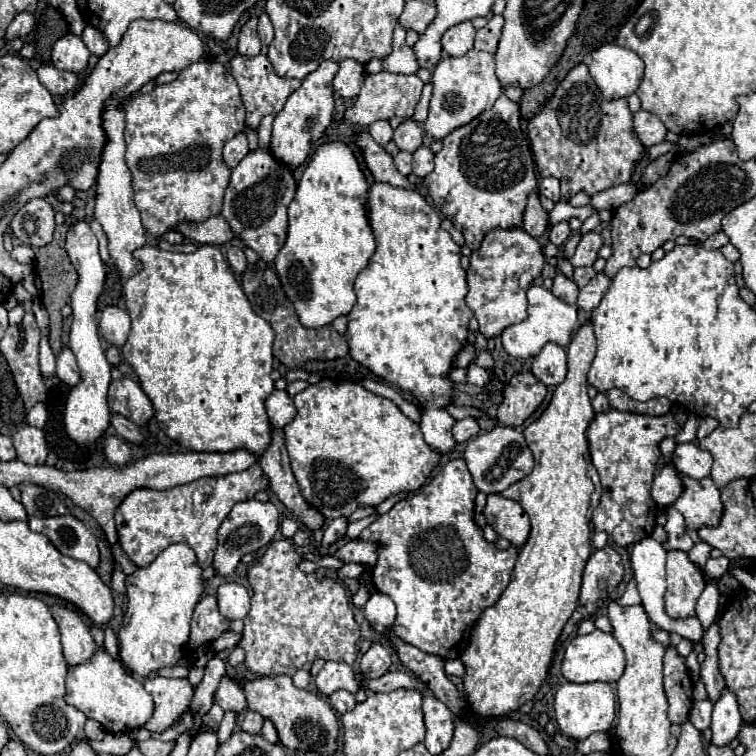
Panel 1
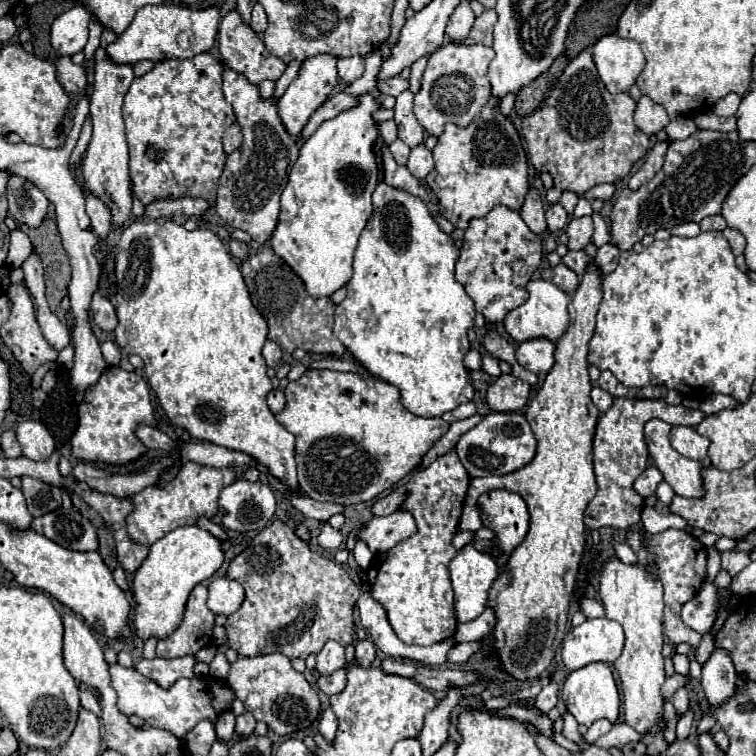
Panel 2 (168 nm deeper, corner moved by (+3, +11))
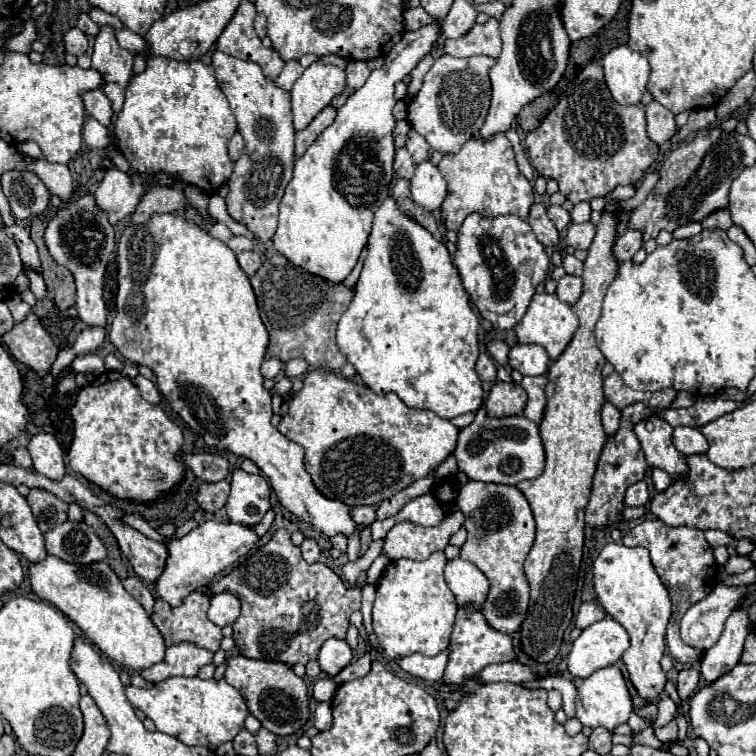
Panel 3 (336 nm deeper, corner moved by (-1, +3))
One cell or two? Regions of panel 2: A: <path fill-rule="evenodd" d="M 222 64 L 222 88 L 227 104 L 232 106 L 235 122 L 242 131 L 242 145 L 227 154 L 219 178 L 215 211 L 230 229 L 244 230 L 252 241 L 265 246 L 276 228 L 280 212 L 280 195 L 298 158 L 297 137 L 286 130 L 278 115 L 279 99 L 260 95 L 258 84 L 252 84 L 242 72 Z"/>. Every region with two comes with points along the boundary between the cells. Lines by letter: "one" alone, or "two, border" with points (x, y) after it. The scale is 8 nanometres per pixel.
A: one

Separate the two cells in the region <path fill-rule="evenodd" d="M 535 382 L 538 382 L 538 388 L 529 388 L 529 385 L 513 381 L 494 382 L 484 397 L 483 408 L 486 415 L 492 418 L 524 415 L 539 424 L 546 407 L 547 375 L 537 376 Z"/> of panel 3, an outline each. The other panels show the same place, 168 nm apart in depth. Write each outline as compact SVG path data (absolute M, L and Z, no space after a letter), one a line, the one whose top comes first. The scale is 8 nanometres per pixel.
M547 375L537 376L535 382L538 382L538 388L529 388L529 385L524 385L527 404L522 415L539 424L544 415L544 407L546 407L545 386L548 382Z
M496 381L486 392L483 408L489 417L505 418L522 415L526 404L527 395L524 385L513 381Z

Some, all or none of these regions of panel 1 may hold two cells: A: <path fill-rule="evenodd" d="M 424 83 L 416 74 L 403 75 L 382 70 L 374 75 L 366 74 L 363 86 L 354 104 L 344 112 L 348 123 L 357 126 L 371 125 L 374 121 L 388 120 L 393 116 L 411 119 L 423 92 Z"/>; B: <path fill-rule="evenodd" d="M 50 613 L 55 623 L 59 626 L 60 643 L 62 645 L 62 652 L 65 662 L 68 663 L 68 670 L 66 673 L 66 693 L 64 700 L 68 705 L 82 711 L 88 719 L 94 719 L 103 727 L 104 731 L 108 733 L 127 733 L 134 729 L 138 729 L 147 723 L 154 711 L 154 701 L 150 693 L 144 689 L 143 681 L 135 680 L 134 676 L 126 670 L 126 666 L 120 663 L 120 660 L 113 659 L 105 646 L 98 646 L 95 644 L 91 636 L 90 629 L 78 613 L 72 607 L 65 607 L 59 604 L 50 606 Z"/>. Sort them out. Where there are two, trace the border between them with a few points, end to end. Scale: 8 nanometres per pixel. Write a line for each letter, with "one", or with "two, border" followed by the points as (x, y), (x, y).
A: one
B: two, border (98, 646), (85, 662), (68, 666)

